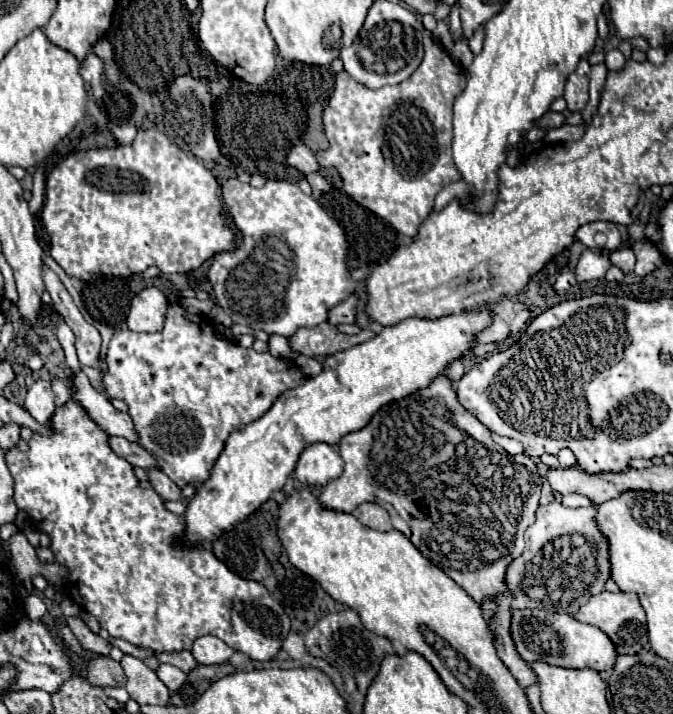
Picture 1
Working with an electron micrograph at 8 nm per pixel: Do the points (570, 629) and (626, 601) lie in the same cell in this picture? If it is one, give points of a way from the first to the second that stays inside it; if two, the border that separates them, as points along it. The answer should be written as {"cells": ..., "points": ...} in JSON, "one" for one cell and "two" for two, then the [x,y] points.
{"cells":"two","points":[[574,615],[577,621],[597,626],[600,630],[603,630],[612,639],[612,642],[616,644],[616,652],[619,655]]}

